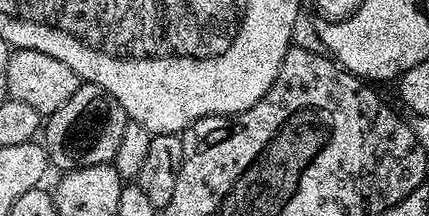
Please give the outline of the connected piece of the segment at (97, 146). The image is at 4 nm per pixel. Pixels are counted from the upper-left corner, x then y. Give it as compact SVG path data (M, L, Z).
M81 83L80 88L65 104L47 117L42 128L42 143L53 169L60 168L61 173L73 172L75 168L89 168L95 164L112 164L118 154L118 142L122 138L122 130L129 121L122 106L102 86Z

